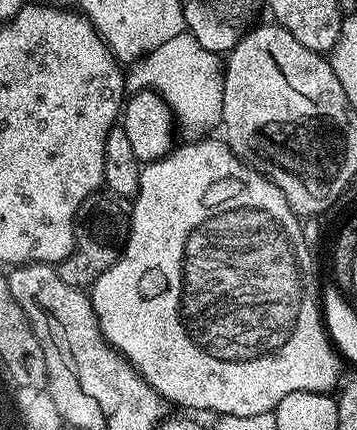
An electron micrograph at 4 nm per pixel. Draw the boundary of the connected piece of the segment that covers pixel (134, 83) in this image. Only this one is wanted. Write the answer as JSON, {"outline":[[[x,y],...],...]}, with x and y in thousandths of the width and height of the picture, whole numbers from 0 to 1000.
{"outline":[[[529,72],[493,81],[493,91],[471,91],[471,100],[437,109],[412,133],[373,144],[350,172],[353,205],[364,212],[420,207],[457,226],[487,263],[493,300],[510,309],[524,330],[563,328],[597,300],[608,302],[622,286],[627,249],[627,193],[622,172],[627,142],[594,119],[577,119],[549,100]]]}

